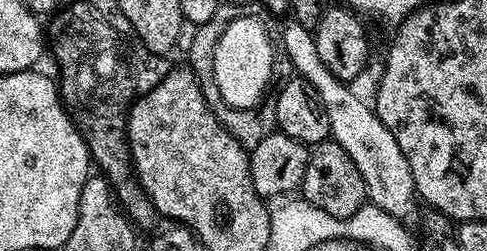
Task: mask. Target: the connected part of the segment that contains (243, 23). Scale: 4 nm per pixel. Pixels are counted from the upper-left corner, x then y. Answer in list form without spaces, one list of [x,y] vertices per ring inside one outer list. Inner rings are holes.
[[[252,16],[230,19],[213,52],[211,79],[218,96],[238,110],[255,109],[261,103],[260,98],[270,80],[273,66],[272,44],[261,22]]]

